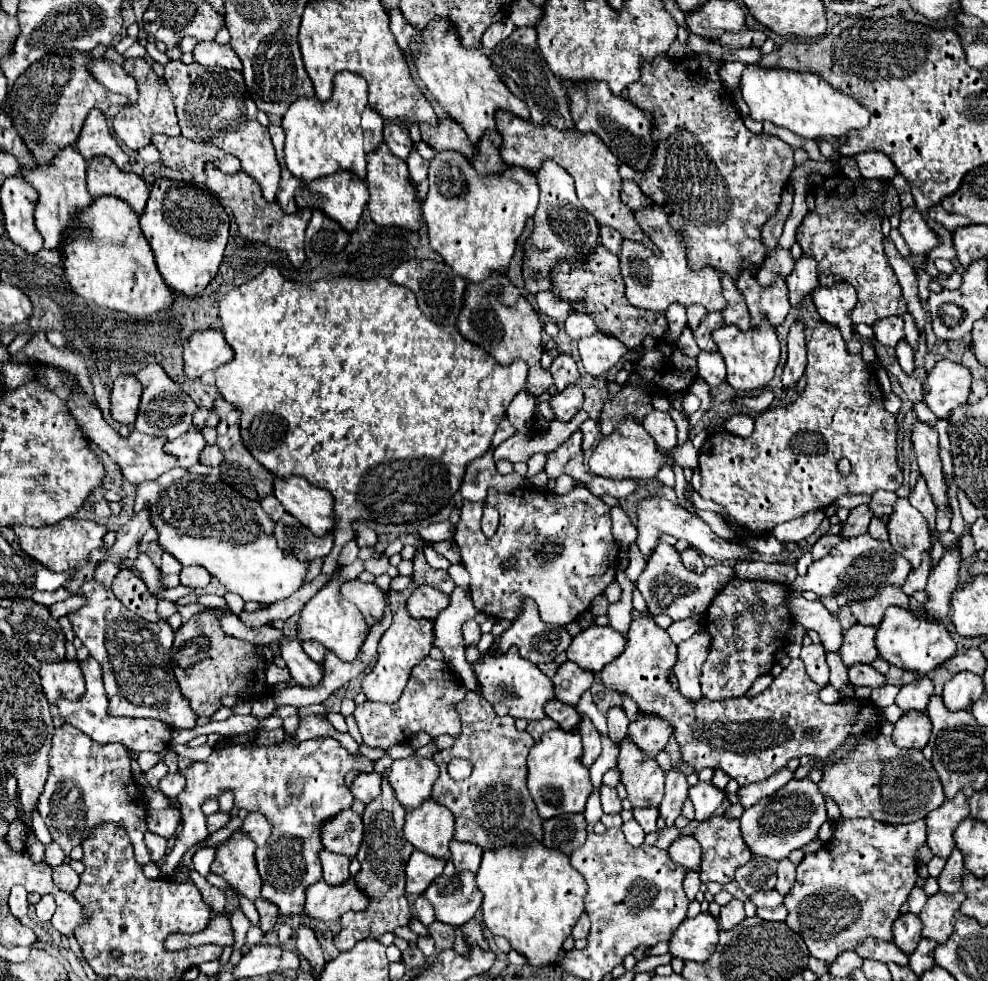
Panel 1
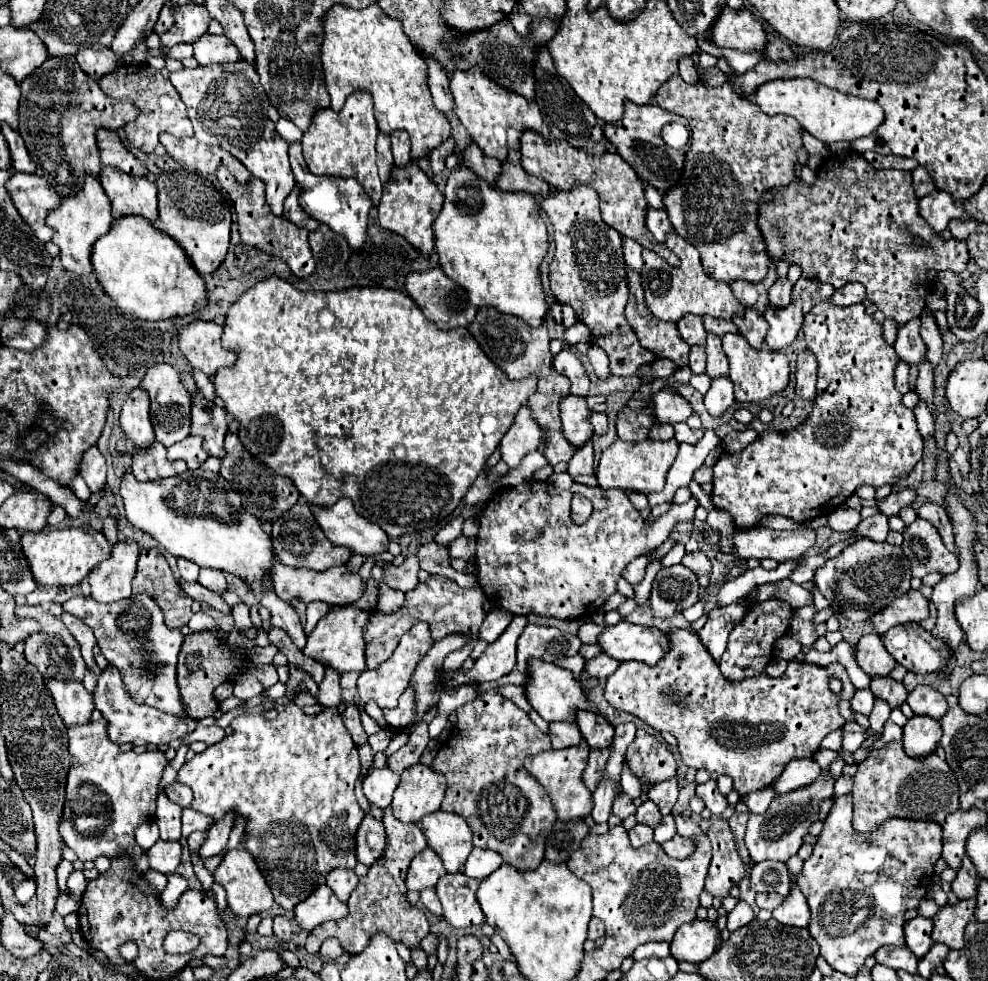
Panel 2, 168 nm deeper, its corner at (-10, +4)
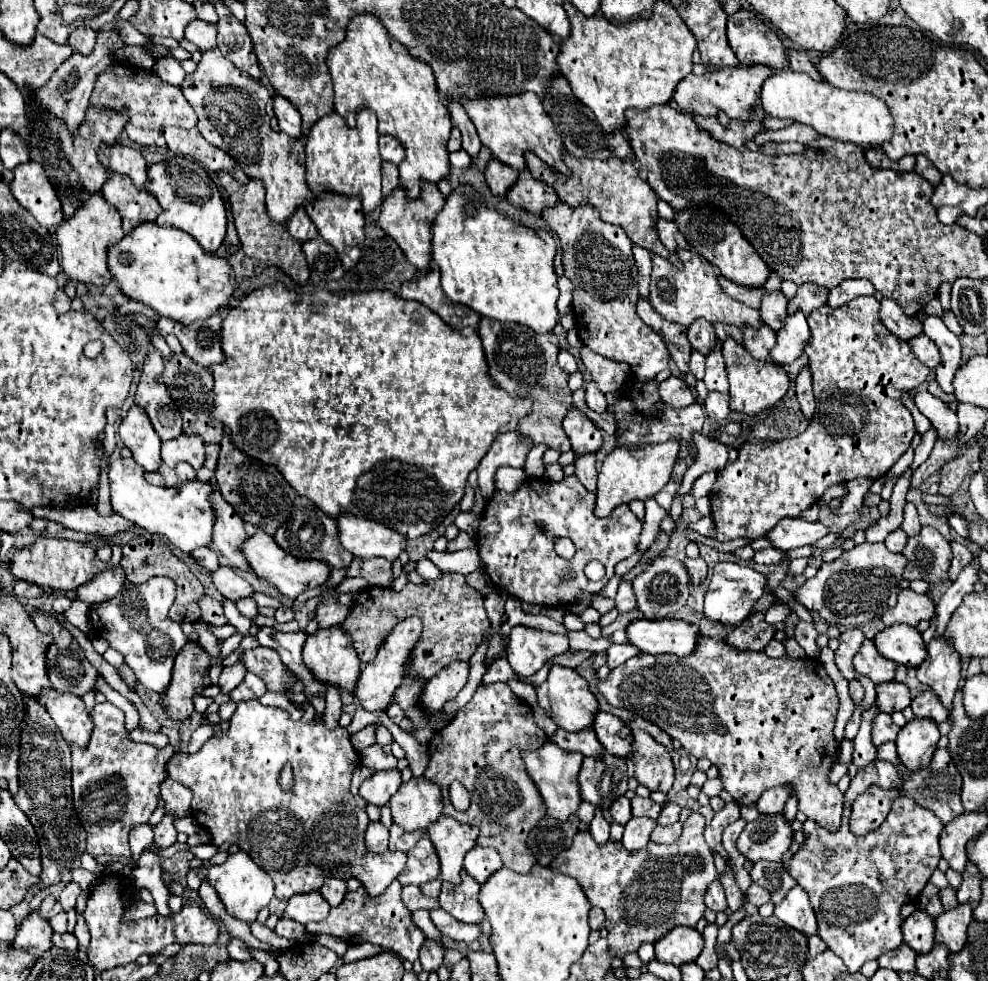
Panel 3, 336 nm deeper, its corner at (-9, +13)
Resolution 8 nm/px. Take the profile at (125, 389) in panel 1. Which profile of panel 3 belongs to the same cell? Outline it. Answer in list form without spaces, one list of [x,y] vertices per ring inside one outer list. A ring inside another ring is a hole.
[[[136,403],[128,411],[128,415],[118,425],[118,435],[122,443],[132,451],[134,461],[142,465],[146,471],[156,471],[160,465],[160,439],[154,427],[150,427],[150,419],[146,419],[146,411]]]

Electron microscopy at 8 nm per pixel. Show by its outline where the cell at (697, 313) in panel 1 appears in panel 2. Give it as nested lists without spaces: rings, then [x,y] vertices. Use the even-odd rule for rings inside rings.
[[[703,318],[705,322],[705,330],[709,334],[717,334],[717,336],[723,336],[727,330],[729,330],[729,322],[725,320],[715,320],[715,318]]]

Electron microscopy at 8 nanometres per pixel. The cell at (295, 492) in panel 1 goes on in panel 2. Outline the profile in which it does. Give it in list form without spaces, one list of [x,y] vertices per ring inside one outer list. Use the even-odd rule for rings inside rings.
[[[339,500],[331,508],[311,506],[311,510],[315,512],[325,536],[335,546],[345,546],[365,558],[387,552],[389,536],[377,524],[363,520],[363,516],[355,512],[351,500]]]

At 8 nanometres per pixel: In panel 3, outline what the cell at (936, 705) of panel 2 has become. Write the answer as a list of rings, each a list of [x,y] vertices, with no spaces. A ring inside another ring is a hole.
[[[930,689],[928,691],[922,691],[920,695],[916,695],[912,699],[912,705],[910,707],[912,707],[914,715],[930,717],[936,723],[942,723],[942,721],[948,719],[946,707],[942,707],[942,703],[938,703],[938,695],[934,695]]]

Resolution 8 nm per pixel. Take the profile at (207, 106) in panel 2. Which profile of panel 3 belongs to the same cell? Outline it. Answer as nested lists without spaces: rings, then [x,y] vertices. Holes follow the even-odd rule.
[[[216,49],[202,53],[198,69],[192,75],[186,75],[180,89],[198,115],[198,131],[202,137],[232,155],[248,177],[264,183],[270,219],[284,223],[304,205],[304,199],[314,199],[304,179],[304,139],[296,141],[286,133],[272,131],[270,119],[264,111],[266,101],[272,97],[266,85],[256,79],[246,79],[246,75],[242,75],[242,71],[238,71],[238,67]]]

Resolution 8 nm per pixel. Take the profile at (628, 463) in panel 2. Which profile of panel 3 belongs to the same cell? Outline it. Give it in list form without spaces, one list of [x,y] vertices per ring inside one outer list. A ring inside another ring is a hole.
[[[666,441],[666,443],[654,443],[638,449],[630,447],[616,447],[612,453],[606,455],[602,469],[598,473],[598,501],[596,501],[596,515],[606,517],[610,511],[622,503],[630,503],[632,499],[646,501],[648,497],[654,497],[668,481],[672,473],[672,465],[678,455],[678,441]]]

